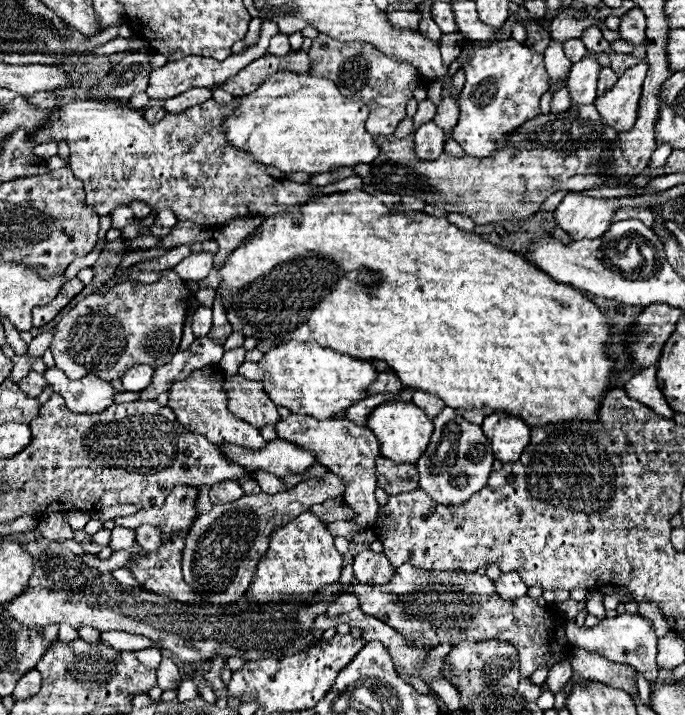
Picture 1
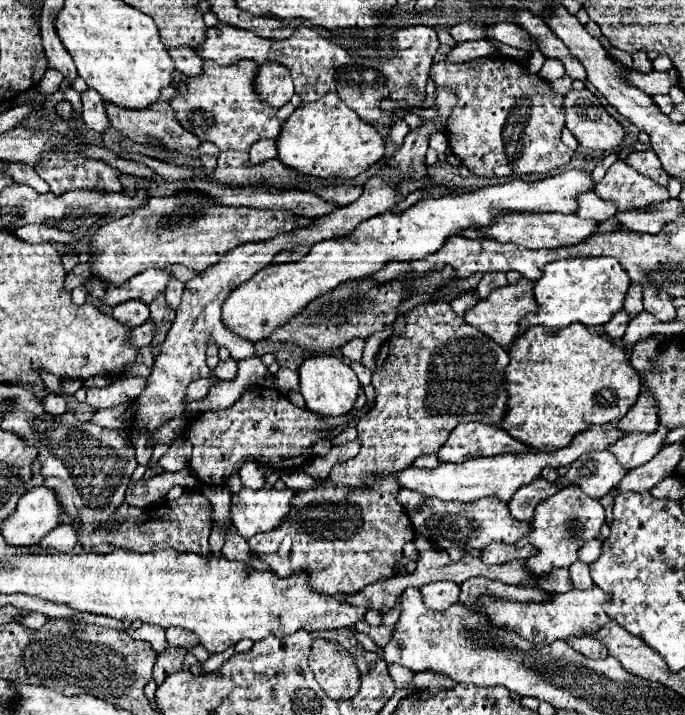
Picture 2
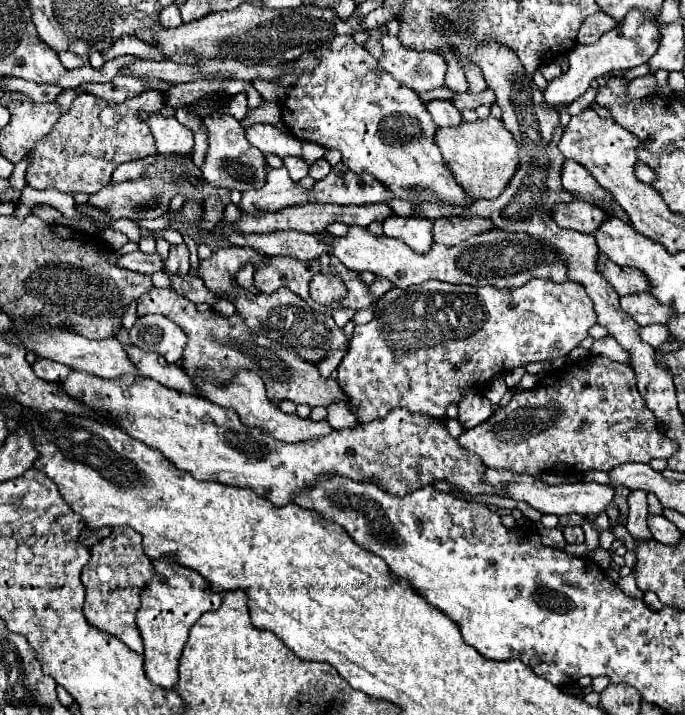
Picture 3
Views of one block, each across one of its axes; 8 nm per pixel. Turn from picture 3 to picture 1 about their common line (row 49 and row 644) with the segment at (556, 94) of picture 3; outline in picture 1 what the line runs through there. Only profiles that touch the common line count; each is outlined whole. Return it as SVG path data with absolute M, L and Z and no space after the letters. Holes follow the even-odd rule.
M624 612L624 614L618 614L616 618L604 618L594 628L578 628L574 620L568 620L568 638L572 640L574 648L584 648L588 652L606 656L608 660L618 662L618 664L630 664L650 682L654 682L658 676L658 666L656 666L658 636L656 636L650 620L646 620L640 614Z

